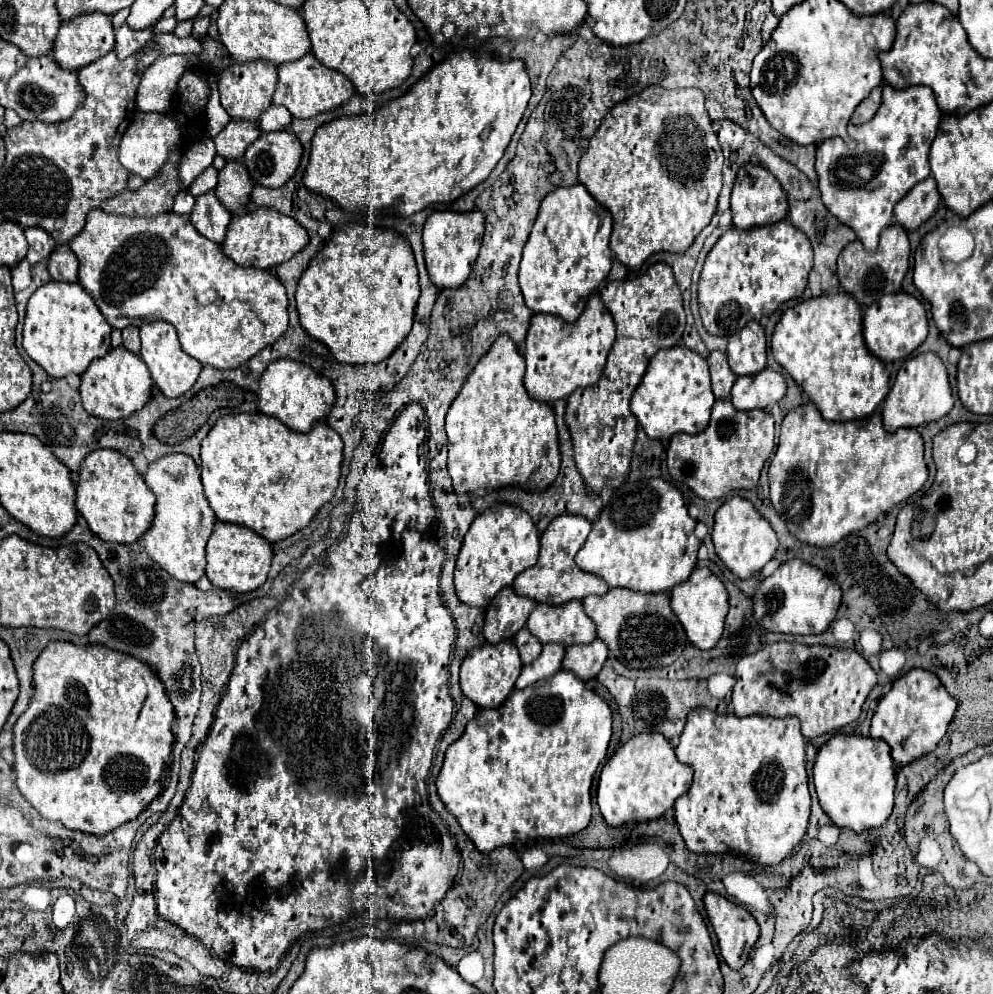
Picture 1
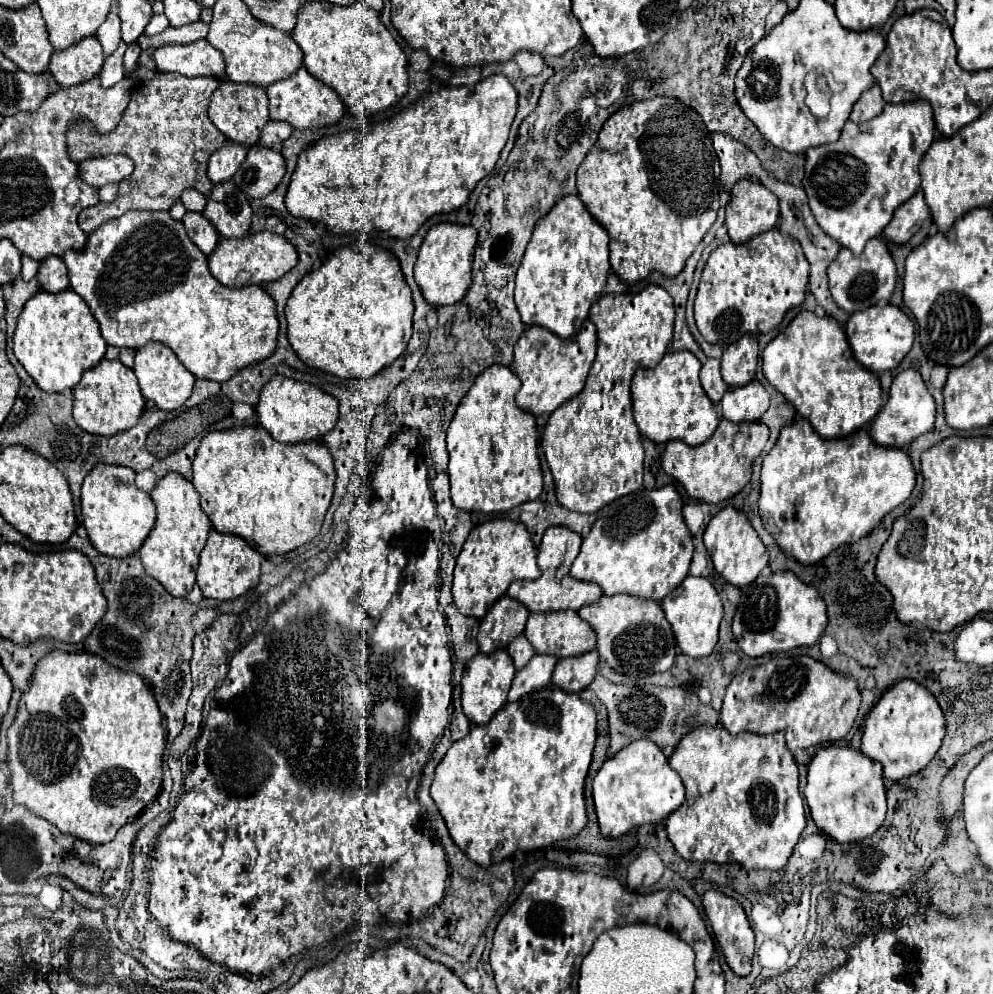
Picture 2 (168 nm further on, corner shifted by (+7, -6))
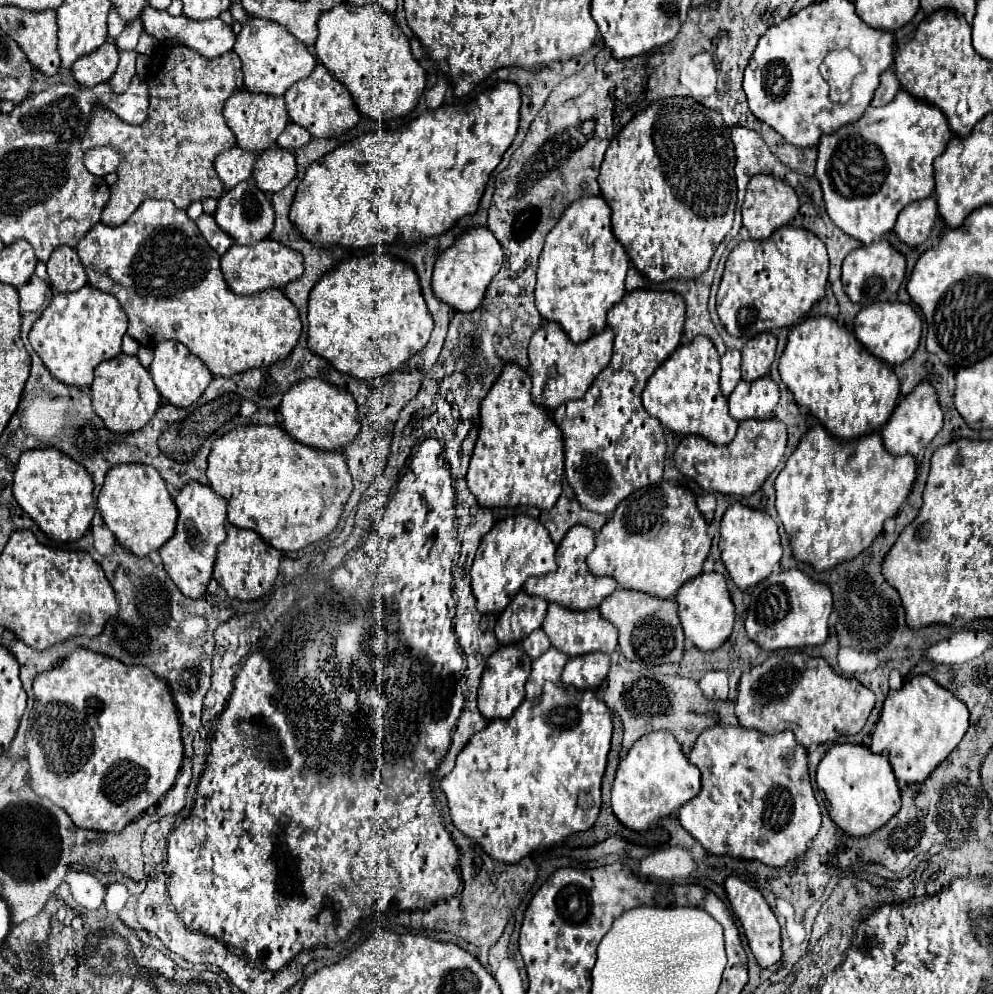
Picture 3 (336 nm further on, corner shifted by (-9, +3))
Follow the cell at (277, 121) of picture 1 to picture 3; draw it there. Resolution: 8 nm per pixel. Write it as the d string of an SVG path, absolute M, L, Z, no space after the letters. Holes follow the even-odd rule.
M290 121L288 127L282 131L282 135L278 137L276 143L278 143L278 147L282 147L286 151L296 151L296 149L304 147L310 139L312 139L312 135L304 127L300 127L300 125Z

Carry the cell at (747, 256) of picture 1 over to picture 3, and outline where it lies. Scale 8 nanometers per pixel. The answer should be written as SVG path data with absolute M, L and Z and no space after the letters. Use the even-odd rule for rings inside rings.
M784 225L776 229L764 241L740 241L732 253L728 255L724 277L718 289L718 315L724 323L724 329L734 337L752 339L758 333L792 327L796 325L816 301L826 295L826 281L828 281L828 253L826 245L808 229Z

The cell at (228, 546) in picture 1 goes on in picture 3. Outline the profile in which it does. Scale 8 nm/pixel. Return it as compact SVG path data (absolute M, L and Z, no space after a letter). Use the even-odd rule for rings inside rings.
M228 525L226 533L228 533L226 541L218 547L214 579L232 599L254 601L254 599L266 595L266 591L272 589L276 575L278 575L278 565L280 565L280 557L282 557L280 551L274 549L272 545L264 543L264 539L260 539L260 535L252 529L238 529L238 527Z

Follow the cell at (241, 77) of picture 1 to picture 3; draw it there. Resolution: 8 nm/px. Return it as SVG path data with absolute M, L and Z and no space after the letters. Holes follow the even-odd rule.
M238 91L236 95L228 99L228 105L224 105L224 117L226 117L228 127L236 135L238 147L246 151L254 151L256 155L270 149L290 121L282 97L252 95L250 91Z

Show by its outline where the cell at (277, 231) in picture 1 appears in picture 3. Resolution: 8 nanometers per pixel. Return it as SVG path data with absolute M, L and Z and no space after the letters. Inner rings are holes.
M262 239L260 243L254 243L254 245L234 243L228 249L228 253L222 255L220 259L222 259L224 281L236 295L256 295L256 293L272 289L272 287L282 289L284 285L296 281L304 271L302 255L272 239Z

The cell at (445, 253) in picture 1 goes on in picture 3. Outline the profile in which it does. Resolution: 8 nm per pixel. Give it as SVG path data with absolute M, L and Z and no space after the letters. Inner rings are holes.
M474 227L462 233L454 241L454 245L448 247L436 259L436 267L432 275L432 291L436 299L450 305L454 311L462 311L462 313L470 313L478 309L480 303L484 301L484 293L492 277L500 271L502 259L504 259L502 247L488 227Z

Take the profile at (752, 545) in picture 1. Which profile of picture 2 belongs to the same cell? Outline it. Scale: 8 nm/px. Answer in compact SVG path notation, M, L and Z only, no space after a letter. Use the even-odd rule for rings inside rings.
M734 506L722 508L708 522L706 532L704 532L704 546L706 546L706 550L712 558L712 564L714 564L716 572L728 584L738 586L738 588L744 588L752 580L756 580L756 576L768 564L768 552L766 552L766 546L762 544L762 540L758 538L758 532L752 528L750 520L740 510L736 510Z

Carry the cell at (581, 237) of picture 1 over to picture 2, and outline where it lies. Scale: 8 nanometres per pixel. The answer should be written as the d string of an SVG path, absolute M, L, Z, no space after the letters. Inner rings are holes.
M576 194L560 196L552 210L536 222L516 272L514 300L524 324L538 324L560 338L572 336L586 320L592 302L604 294L610 272L608 242L608 232L588 214Z

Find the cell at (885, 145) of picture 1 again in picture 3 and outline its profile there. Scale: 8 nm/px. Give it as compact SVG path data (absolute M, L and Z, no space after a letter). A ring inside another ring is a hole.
M904 89L888 105L870 105L858 121L840 127L834 135L822 135L816 179L820 181L830 219L864 245L892 231L898 213L908 203L932 195L932 163L944 153L950 137L952 129L946 115L938 107L908 95Z

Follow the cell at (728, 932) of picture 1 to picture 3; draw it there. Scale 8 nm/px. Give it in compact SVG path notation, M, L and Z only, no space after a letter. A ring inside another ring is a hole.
M728 877L724 883L728 901L732 911L736 913L738 921L744 927L744 935L748 939L748 945L754 953L754 957L758 959L760 967L772 967L774 963L778 963L782 959L782 935L780 935L780 923L774 915L774 911L768 907L768 903L764 901L762 893L754 887L750 887L748 883L740 881L738 877Z

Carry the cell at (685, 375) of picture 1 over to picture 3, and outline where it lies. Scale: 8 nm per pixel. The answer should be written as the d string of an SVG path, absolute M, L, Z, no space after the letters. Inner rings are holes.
M698 335L692 343L680 345L664 367L652 375L644 389L642 403L650 415L656 415L664 427L680 435L700 435L714 445L728 445L738 429L738 423L728 415L726 397L718 385L720 377L720 355L714 343Z

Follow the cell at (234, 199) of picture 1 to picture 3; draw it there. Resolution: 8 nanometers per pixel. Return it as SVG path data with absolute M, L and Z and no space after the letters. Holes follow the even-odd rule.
M252 179L238 183L232 191L226 191L220 199L218 199L218 209L214 213L216 223L220 225L222 231L226 231L236 243L240 245L252 245L258 243L262 239L266 239L274 227L274 211L270 201L266 199L264 191L260 191L256 187L256 183L252 183Z

